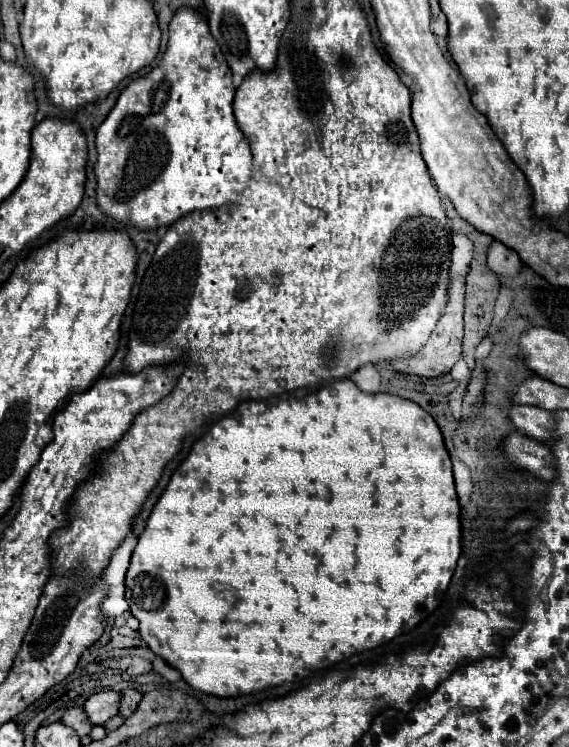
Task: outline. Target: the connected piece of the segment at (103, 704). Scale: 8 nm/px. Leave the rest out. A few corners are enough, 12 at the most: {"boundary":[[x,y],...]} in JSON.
{"boundary":[[93,693],[83,709],[93,725],[117,715],[121,693]]}

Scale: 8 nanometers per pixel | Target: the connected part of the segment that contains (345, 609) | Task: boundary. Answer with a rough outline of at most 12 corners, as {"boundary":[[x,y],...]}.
{"boundary":[[343,379],[191,447],[125,577],[237,697],[411,631],[437,423]]}

